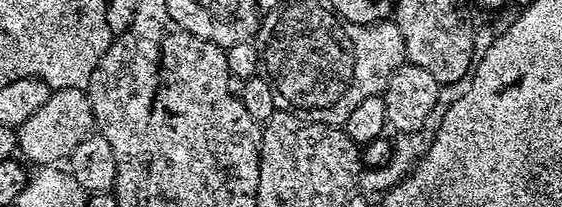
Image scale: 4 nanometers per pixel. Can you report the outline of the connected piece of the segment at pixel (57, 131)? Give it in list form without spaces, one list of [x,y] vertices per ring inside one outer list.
[[[62,87],[53,90],[49,97],[31,117],[16,129],[17,150],[35,166],[57,166],[58,161],[67,160],[79,141],[90,135],[95,128],[93,110],[87,92],[78,87]]]

